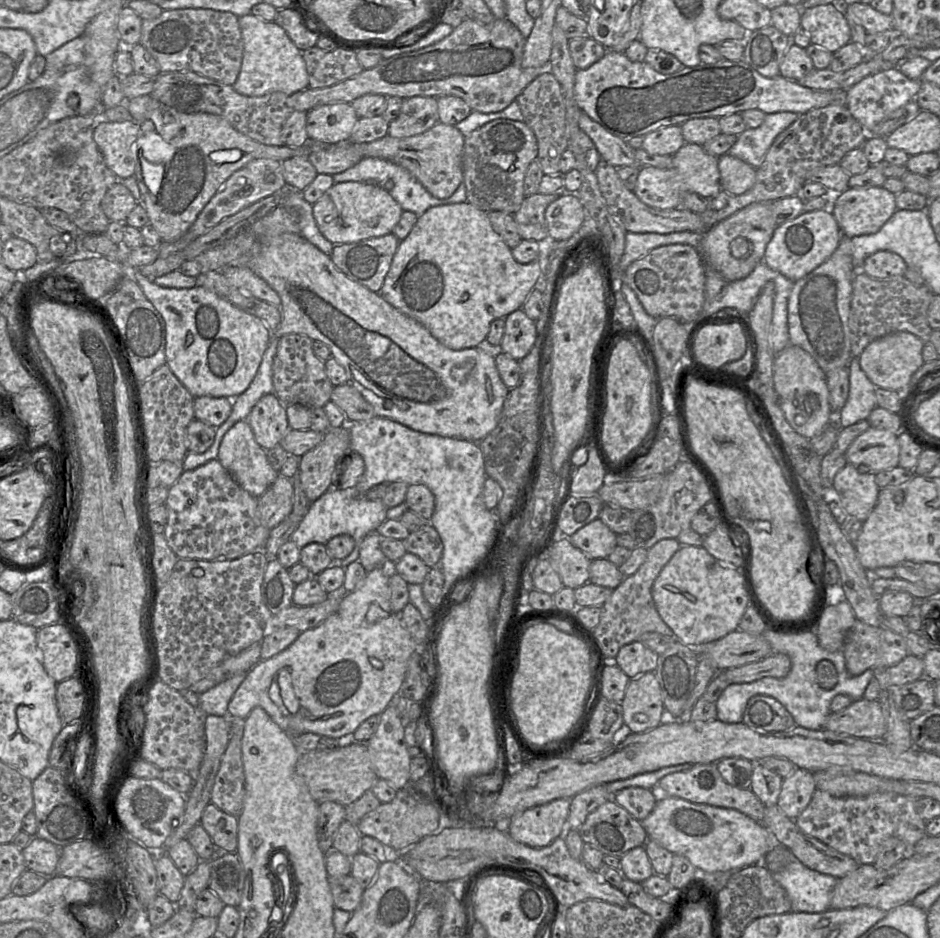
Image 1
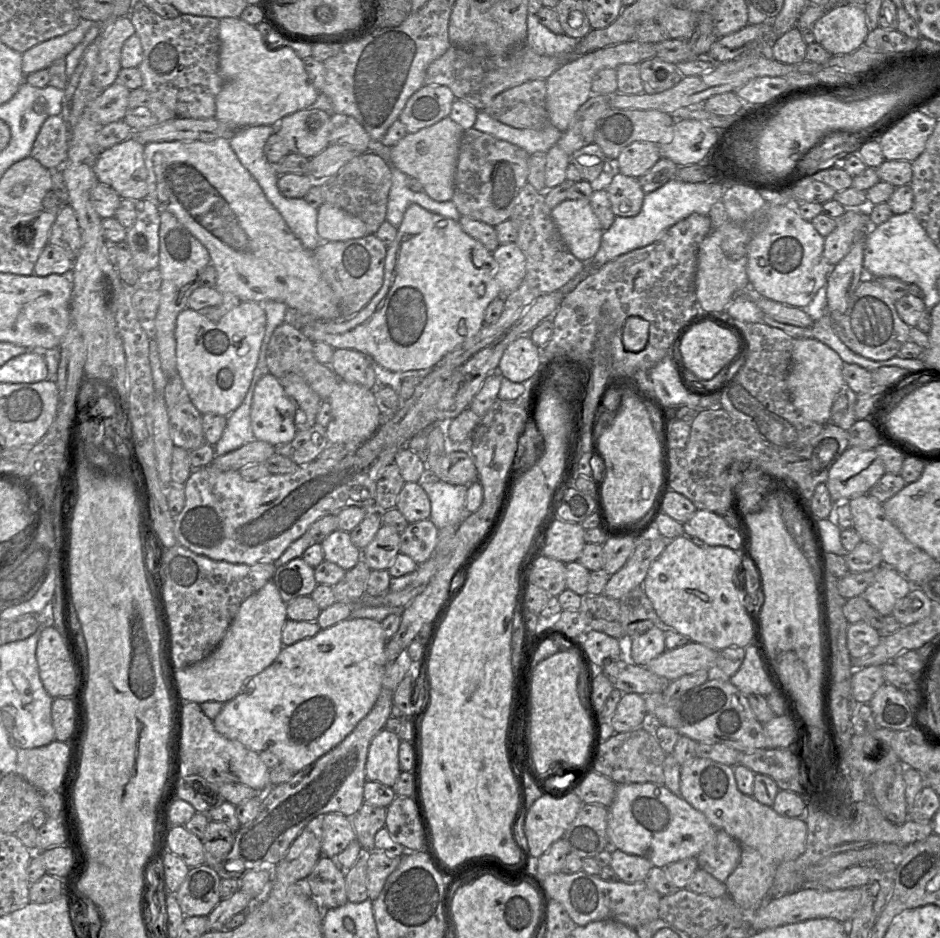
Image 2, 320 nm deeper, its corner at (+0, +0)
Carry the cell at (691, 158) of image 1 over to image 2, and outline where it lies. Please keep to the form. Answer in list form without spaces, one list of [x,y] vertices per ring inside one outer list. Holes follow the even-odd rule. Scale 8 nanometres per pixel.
[[[619,171],[612,177],[603,179],[611,208],[615,216],[636,216],[643,204],[645,193],[638,179],[621,174]]]

